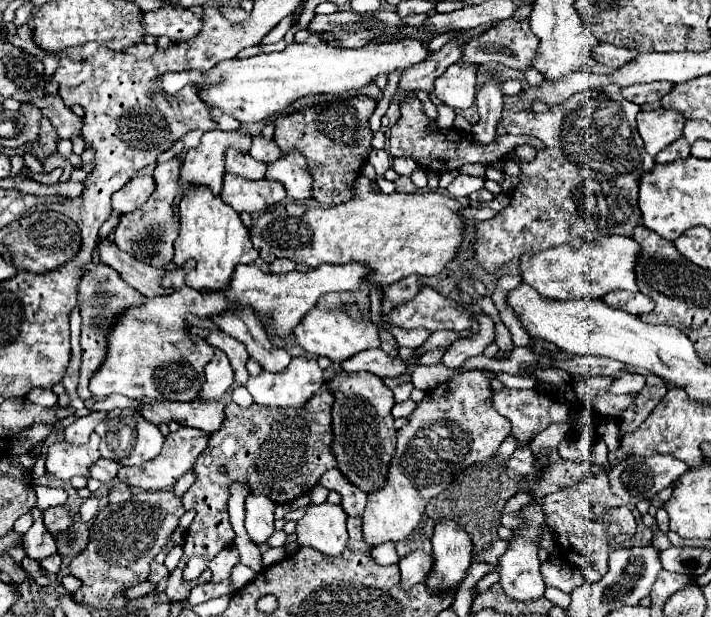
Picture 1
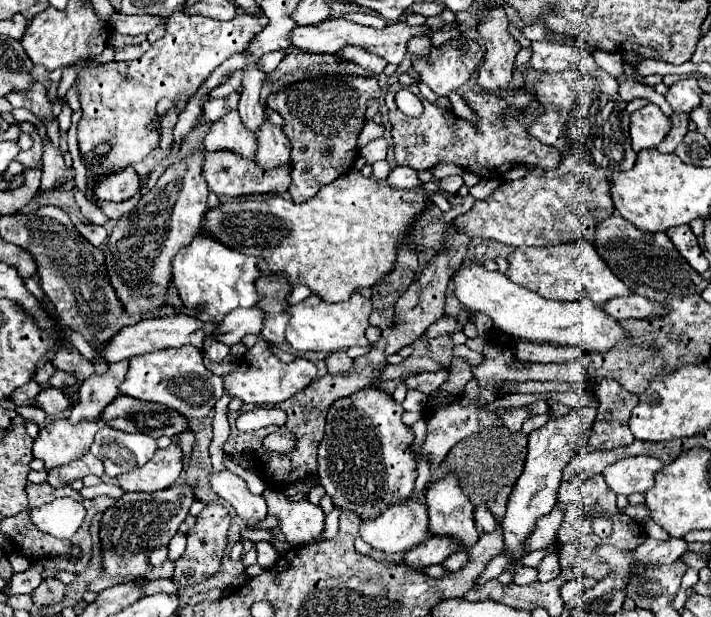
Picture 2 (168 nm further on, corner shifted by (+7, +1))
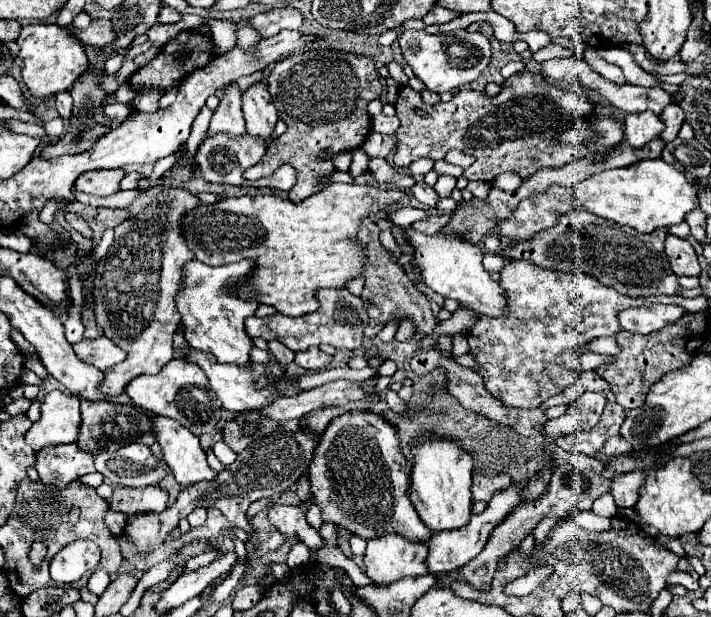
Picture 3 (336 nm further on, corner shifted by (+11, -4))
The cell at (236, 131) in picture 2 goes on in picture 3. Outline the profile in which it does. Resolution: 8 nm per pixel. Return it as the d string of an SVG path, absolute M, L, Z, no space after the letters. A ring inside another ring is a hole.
M234 81L232 85L228 85L228 89L224 89L222 99L220 99L218 107L214 109L214 117L210 121L208 137L216 135L216 133L232 133L232 135L246 133L240 99L242 99L242 93Z

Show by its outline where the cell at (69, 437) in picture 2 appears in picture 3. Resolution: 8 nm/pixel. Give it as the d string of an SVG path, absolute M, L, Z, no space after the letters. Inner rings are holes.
M60 389L48 391L40 419L28 429L26 443L38 451L48 443L74 443L80 431L80 399Z

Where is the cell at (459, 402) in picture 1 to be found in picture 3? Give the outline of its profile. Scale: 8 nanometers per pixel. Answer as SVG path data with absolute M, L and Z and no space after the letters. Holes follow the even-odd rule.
M384 535L384 537L368 541L366 555L364 555L364 567L366 567L366 575L372 579L372 585L390 585L402 577L428 575L428 567L424 565L426 557L428 557L426 545L412 543L400 535Z

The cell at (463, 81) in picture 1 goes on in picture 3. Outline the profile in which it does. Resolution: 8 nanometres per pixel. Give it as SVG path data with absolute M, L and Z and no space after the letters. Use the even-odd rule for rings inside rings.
M456 29L450 33L428 35L426 31L402 31L398 39L406 63L414 69L414 75L420 77L426 87L434 93L452 91L466 83L472 83L490 63L492 47L490 41L480 31Z

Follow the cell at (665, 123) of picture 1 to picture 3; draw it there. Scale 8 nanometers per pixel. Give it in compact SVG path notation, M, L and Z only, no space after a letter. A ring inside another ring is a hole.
M642 111L642 113L632 113L626 115L626 125L624 125L624 137L632 147L642 147L648 141L656 139L660 133L664 131L662 121L650 113L650 111Z

